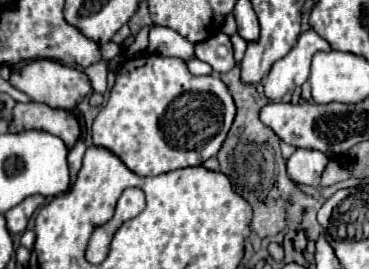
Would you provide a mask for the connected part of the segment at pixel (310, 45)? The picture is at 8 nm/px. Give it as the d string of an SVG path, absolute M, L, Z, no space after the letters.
M313 29L301 33L295 47L283 59L279 59L271 67L271 73L265 77L263 81L265 95L271 101L281 101L281 97L287 91L301 87L309 77L311 57L317 51L329 51L329 49L331 49L329 43L323 37L319 37Z

